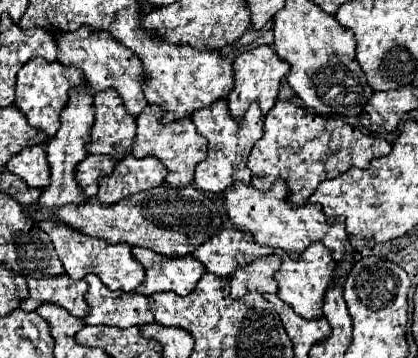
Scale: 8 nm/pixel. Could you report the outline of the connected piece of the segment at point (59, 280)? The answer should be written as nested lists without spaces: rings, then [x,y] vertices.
[[[55,274],[43,278],[27,278],[27,284],[29,296],[21,300],[21,308],[25,312],[35,310],[41,302],[55,302],[79,318],[83,318],[89,310],[83,300],[87,288],[85,280],[73,280],[67,274]]]

